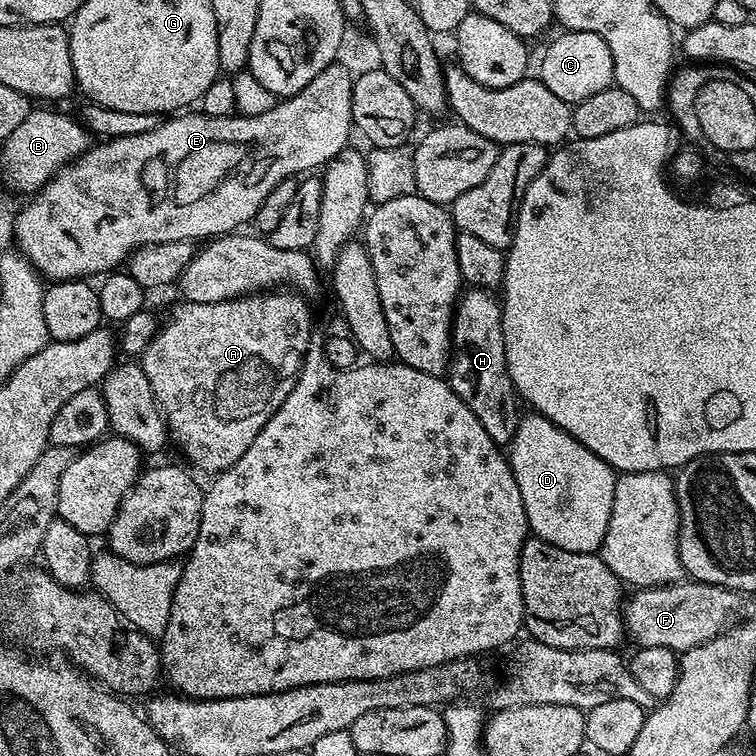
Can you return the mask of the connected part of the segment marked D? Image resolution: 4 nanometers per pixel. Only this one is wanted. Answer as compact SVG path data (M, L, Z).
M527 415L519 417L506 455L518 482L518 494L522 494L531 535L562 550L599 553L606 526L610 526L616 469L546 417Z

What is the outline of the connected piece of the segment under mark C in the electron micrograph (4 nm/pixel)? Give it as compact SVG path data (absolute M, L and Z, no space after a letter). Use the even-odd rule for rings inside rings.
M567 30L559 34L561 36L557 40L549 42L548 49L540 60L538 78L544 83L546 90L558 94L562 102L575 106L586 98L613 87L614 58L610 54L610 46L606 46L606 42L598 38L598 34Z

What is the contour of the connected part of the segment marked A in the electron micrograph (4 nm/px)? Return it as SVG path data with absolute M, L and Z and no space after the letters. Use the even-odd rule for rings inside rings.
M265 290L254 292L251 296L239 296L236 300L223 300L209 304L179 302L180 304L173 306L168 321L165 324L163 321L159 325L155 338L150 342L150 346L146 346L144 355L139 357L138 363L143 368L146 378L150 378L154 398L160 404L160 411L164 413L164 421L168 424L171 439L174 444L176 440L177 446L184 451L185 458L189 460L187 463L193 469L201 468L204 472L219 474L230 466L234 466L234 462L238 462L238 458L242 458L242 454L246 454L246 450L250 450L250 442L254 442L254 438L258 438L258 430L262 430L262 426L266 426L266 422L270 422L270 418L279 410L282 402L286 402L286 394L290 394L300 373L300 367L304 365L306 350L314 340L312 316L308 313L308 304L304 300L307 299L303 295L292 290Z

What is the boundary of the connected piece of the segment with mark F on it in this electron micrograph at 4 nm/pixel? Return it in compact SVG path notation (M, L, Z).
M693 580L664 584L661 588L641 588L631 594L633 596L627 597L622 608L622 619L627 639L637 640L635 643L641 648L666 646L678 654L688 651L694 646L705 644L724 631L733 621L731 619L741 610L743 600L743 597L732 589Z

